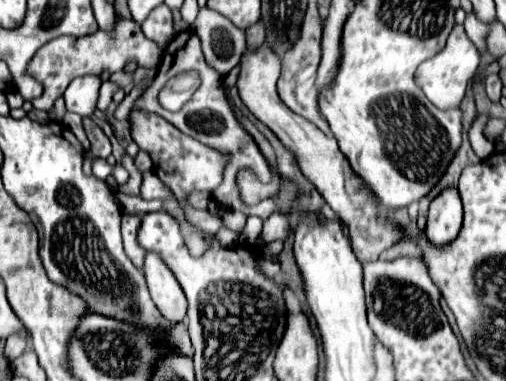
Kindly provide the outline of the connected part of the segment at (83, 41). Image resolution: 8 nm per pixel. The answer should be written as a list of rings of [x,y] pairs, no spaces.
[[[122,17],[116,19],[116,31],[112,35],[98,31],[94,35],[78,38],[57,37],[46,43],[28,65],[28,71],[44,85],[42,97],[34,99],[32,105],[34,105],[34,109],[42,109],[42,111],[50,113],[54,107],[54,101],[58,97],[62,97],[64,89],[70,85],[72,79],[82,77],[82,75],[100,75],[102,71],[110,71],[110,73],[122,71],[128,59],[136,59],[138,65],[144,69],[154,69],[160,63],[160,55],[162,53],[158,53],[158,47],[150,39],[146,39],[142,33],[138,33],[138,23],[122,19]]]

